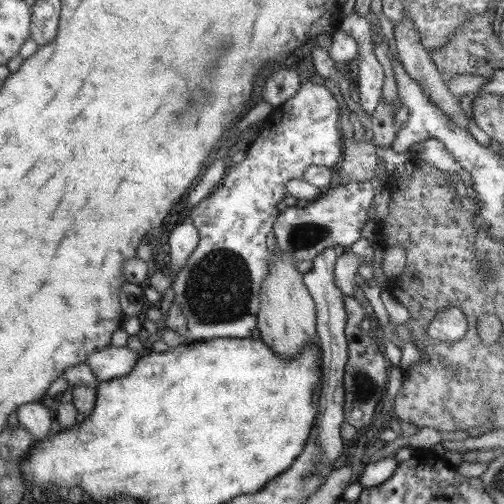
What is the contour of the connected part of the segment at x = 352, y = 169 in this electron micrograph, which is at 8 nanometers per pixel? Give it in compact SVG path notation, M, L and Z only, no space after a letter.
M352 138L345 139L348 140L348 148L345 148L344 161L338 170L342 177L340 184L370 181L375 176L375 167L379 162L376 147L370 141L357 143L352 142Z

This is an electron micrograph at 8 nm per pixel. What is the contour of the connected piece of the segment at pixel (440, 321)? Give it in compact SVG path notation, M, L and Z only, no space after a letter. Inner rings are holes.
M451 307L438 312L428 326L429 340L458 342L467 331L467 318L458 308Z

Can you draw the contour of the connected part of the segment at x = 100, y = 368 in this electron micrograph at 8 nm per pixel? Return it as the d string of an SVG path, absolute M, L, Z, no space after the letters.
M110 345L87 356L85 363L90 367L99 382L126 376L139 359L141 353L132 352L126 347Z

